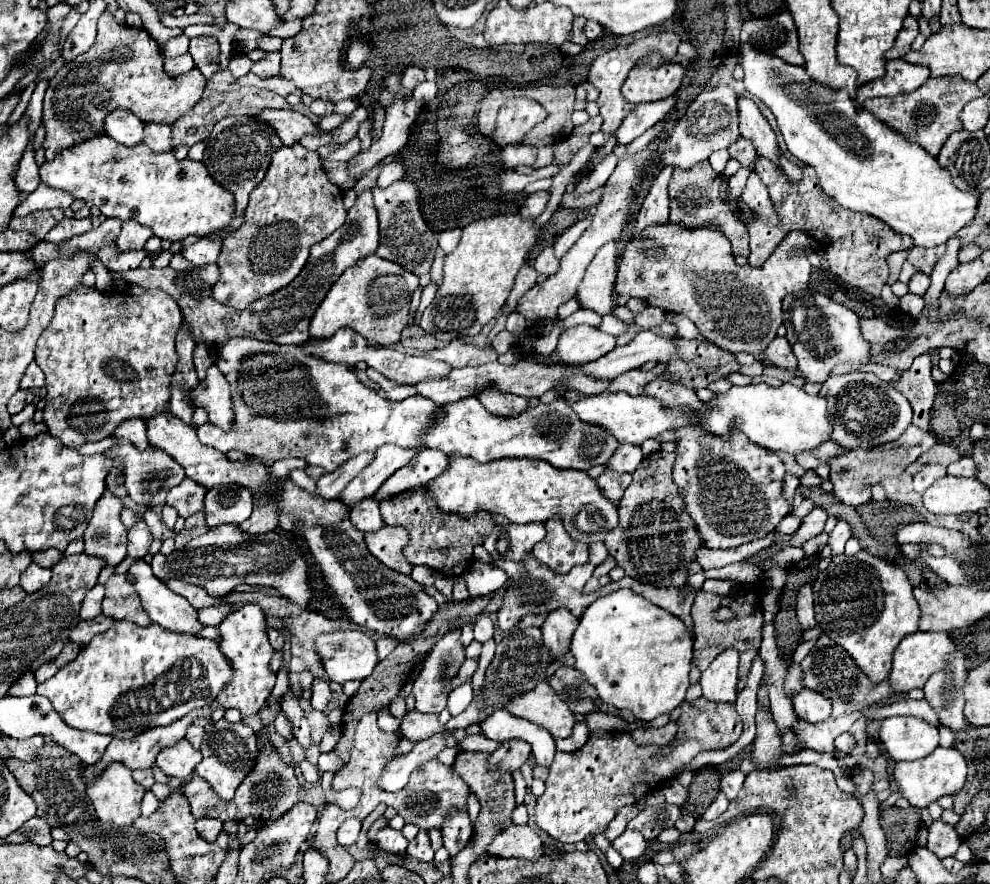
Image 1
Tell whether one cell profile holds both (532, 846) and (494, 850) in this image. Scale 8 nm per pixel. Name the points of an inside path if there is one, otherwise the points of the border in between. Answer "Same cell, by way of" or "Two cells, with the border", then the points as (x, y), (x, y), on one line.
Same cell, by way of (513, 849)

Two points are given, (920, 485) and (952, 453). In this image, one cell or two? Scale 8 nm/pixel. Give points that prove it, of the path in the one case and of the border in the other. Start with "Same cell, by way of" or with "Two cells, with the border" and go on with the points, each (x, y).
Two cells, with the border (912, 475), (917, 474), (919, 470), (922, 470), (925, 466), (928, 465), (940, 464), (946, 467)

